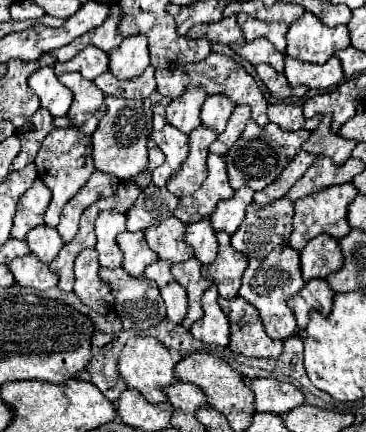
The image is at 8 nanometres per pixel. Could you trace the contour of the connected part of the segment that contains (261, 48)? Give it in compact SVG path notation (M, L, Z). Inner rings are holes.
M256 38L244 44L230 44L230 48L254 66L266 62L274 66L278 72L284 72L284 54L278 52L266 38Z

